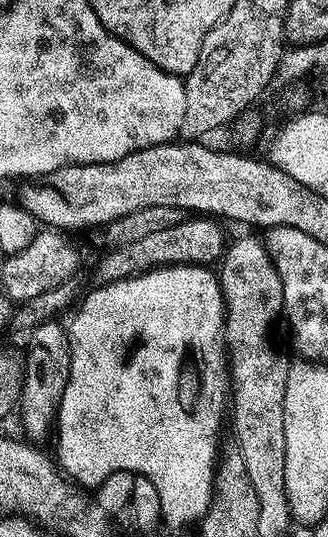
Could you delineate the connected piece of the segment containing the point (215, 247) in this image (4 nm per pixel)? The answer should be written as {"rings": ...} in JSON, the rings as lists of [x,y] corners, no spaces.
{"rings":[[[192,215],[188,221],[174,224],[174,227],[163,228],[162,231],[151,232],[141,237],[133,237],[126,240],[125,245],[120,245],[112,251],[104,254],[94,267],[94,285],[110,285],[116,281],[122,281],[127,277],[138,277],[141,273],[149,273],[152,269],[159,269],[165,265],[203,265],[211,266],[211,261],[219,262],[224,256],[226,240],[224,233],[216,225],[217,222],[208,215]]]}

